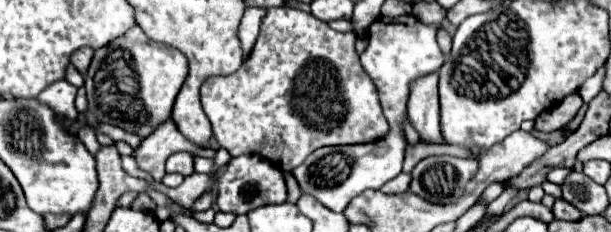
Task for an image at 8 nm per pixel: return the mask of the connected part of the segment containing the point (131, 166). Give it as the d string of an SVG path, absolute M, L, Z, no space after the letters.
M122 156L122 166L124 166L124 170L130 174L130 176L136 176L136 178L142 178L142 180L154 180L154 178L150 178L148 174L144 174L144 170L138 170L138 164L134 162L134 158L128 158L128 156Z

